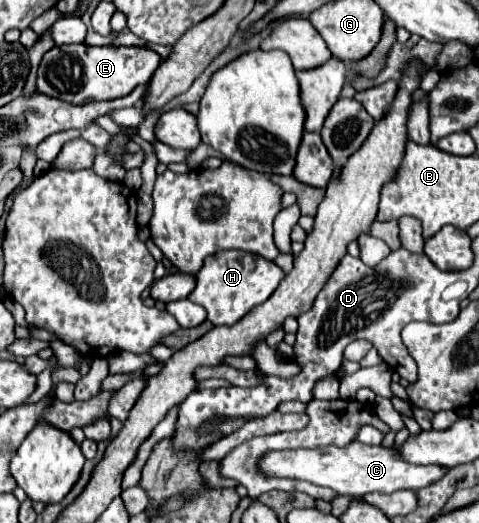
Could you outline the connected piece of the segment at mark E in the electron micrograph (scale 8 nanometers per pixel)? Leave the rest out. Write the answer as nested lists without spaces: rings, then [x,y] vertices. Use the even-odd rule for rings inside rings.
[[[87,43],[49,49],[37,71],[37,89],[49,97],[83,105],[87,101],[109,101],[129,95],[139,83],[149,83],[161,65],[161,57],[149,47],[93,47]]]

